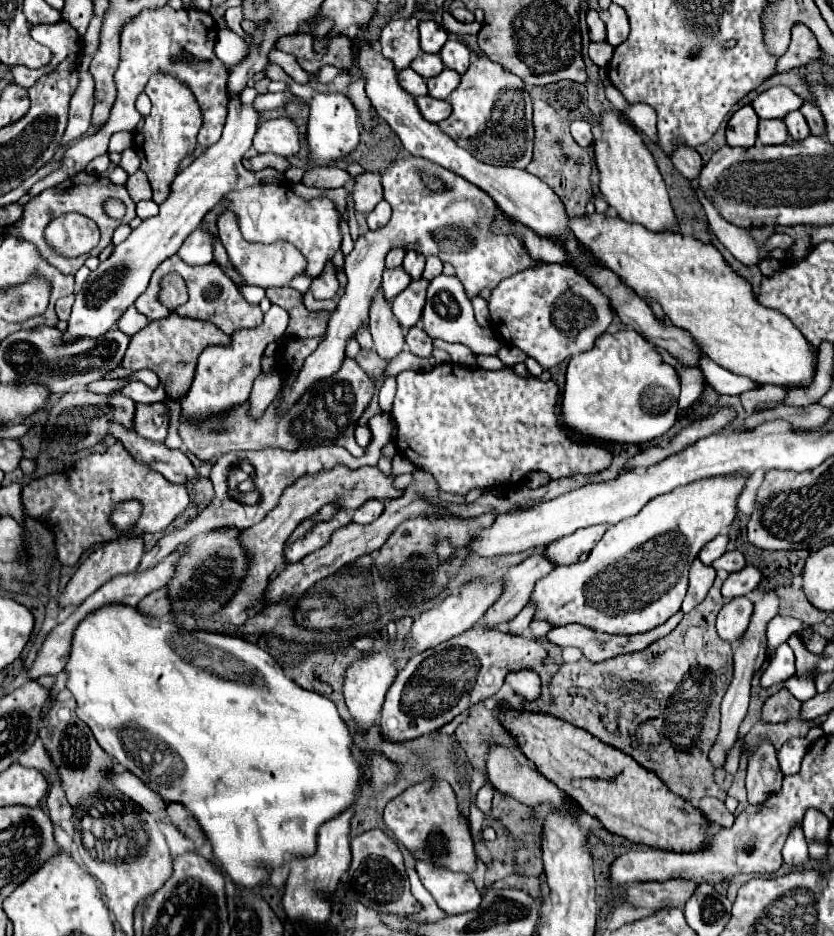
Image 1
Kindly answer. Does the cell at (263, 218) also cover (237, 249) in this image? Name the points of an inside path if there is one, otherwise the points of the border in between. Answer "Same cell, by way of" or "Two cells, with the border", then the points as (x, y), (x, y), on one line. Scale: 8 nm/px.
Two cells, with the border (226, 210), (236, 216), (243, 240), (261, 244), (288, 242), (294, 245), (295, 248), (298, 248), (300, 253), (307, 259), (305, 274)

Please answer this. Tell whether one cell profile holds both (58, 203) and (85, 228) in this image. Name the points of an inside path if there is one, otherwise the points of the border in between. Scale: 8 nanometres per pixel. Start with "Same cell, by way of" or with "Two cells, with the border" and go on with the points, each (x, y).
Two cells, with the border (88, 255), (69, 258), (59, 254), (46, 241), (46, 227), (54, 219), (62, 215), (79, 213), (89, 217), (96, 223), (100, 232), (100, 240)

